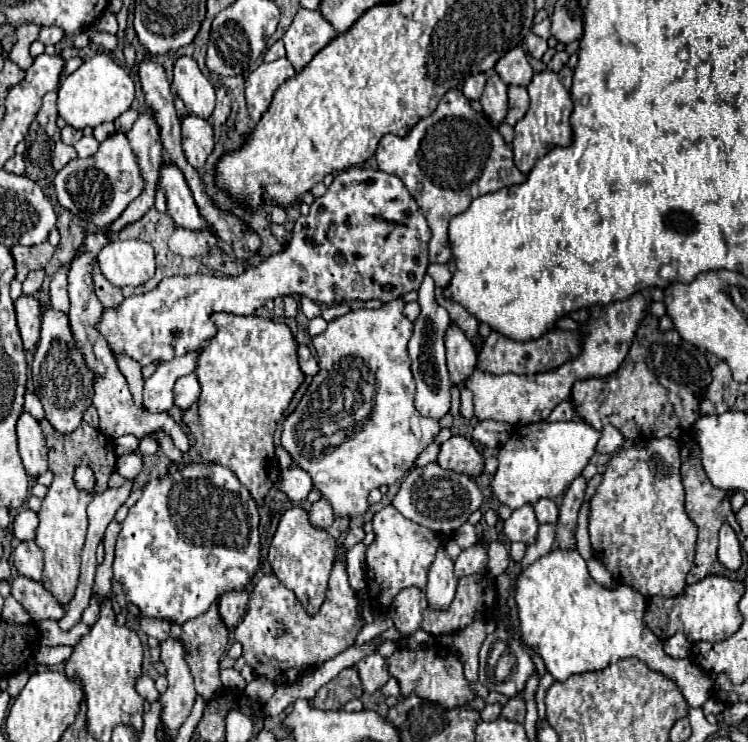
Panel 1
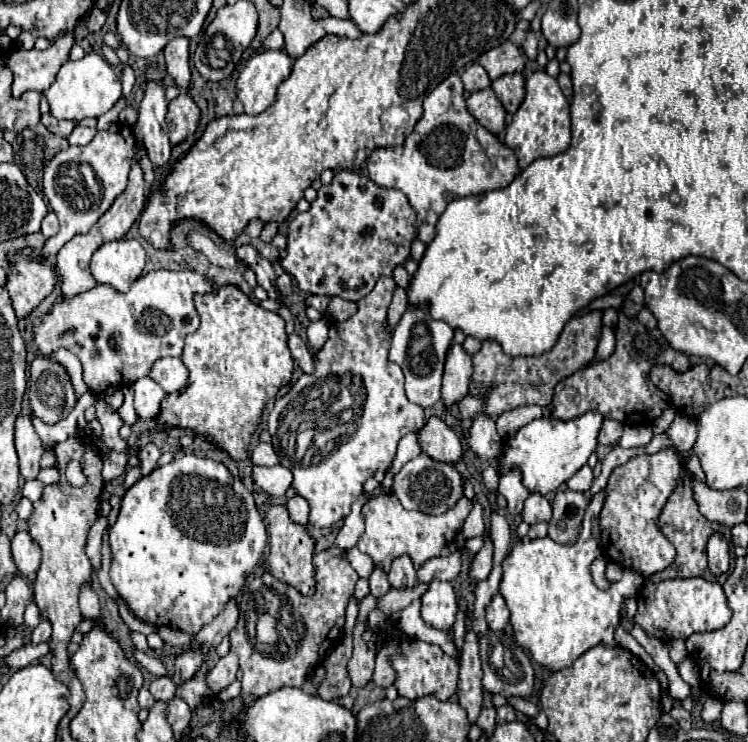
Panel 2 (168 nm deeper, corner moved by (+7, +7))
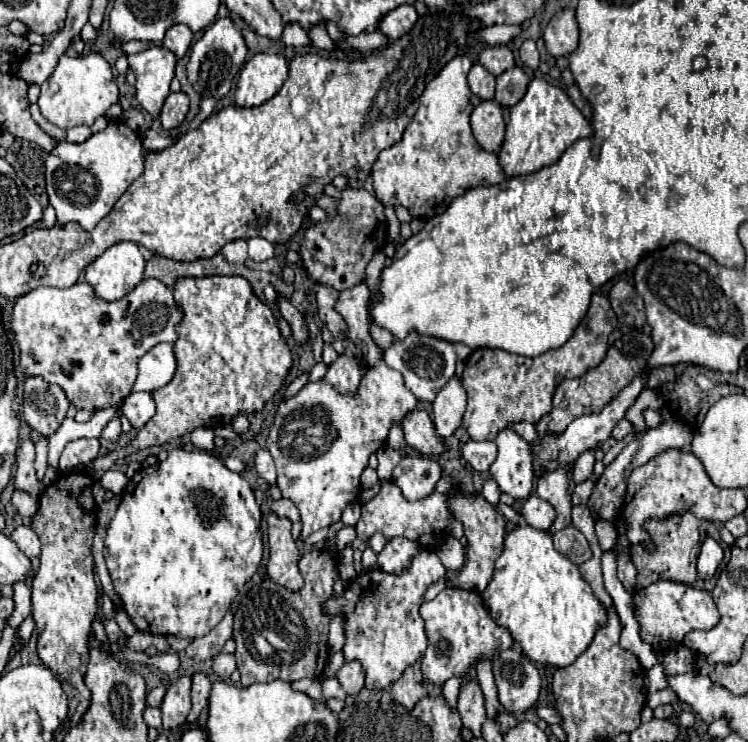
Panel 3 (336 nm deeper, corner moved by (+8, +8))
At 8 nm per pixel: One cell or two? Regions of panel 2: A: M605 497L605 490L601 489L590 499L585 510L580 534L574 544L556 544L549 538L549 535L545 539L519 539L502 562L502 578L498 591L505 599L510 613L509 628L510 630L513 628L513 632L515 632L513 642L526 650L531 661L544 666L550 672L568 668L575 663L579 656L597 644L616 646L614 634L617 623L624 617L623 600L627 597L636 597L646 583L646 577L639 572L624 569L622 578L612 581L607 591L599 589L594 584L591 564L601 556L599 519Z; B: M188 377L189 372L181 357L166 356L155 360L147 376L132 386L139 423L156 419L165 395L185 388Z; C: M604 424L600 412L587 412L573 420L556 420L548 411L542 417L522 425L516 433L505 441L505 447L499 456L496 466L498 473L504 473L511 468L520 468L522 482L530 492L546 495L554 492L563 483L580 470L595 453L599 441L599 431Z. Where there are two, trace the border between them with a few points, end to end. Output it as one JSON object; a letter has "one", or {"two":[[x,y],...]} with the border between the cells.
{"A":"one","B":{"two":[[147,376],[157,384],[166,393]]},"C":"one"}

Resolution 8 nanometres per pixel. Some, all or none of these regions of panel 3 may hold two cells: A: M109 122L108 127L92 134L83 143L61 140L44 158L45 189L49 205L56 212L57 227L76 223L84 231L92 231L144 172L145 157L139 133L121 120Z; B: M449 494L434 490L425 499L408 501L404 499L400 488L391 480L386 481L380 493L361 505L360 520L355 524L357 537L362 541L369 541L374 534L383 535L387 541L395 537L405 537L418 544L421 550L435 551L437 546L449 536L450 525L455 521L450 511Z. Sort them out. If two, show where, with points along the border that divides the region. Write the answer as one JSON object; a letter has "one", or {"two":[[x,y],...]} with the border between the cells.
{"A":"one","B":"one"}

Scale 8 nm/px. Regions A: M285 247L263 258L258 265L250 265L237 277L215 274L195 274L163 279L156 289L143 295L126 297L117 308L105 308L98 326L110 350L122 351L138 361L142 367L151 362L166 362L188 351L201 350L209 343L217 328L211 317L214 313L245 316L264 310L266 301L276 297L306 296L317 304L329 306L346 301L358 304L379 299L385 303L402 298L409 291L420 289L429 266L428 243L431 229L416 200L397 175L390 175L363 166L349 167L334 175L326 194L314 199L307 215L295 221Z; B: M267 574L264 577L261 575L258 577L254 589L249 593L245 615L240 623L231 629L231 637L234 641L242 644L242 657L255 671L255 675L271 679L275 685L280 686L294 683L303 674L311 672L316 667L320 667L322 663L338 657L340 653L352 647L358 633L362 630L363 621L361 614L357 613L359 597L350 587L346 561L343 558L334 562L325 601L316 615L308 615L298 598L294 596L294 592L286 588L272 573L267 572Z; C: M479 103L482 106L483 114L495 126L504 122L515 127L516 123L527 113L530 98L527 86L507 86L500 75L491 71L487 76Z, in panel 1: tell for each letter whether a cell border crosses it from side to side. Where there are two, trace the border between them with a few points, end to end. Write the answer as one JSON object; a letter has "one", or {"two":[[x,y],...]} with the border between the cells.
{"A":"one","B":"one","C":{"two":[[508,86],[506,91],[507,111],[503,121]]}}

